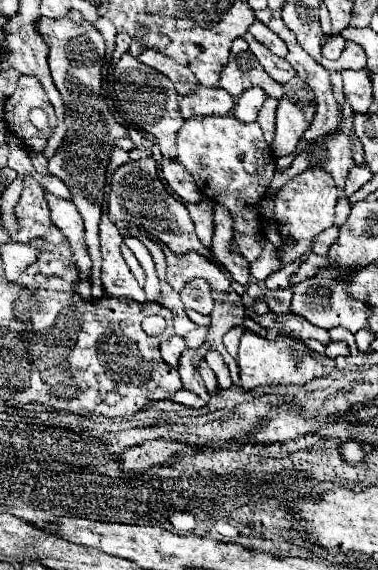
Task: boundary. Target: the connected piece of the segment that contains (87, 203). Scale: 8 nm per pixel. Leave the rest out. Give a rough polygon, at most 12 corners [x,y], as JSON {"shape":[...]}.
{"shape":[[42,18],[66,130],[44,148],[84,220],[92,300],[106,166],[128,132],[102,94],[102,34]]}

